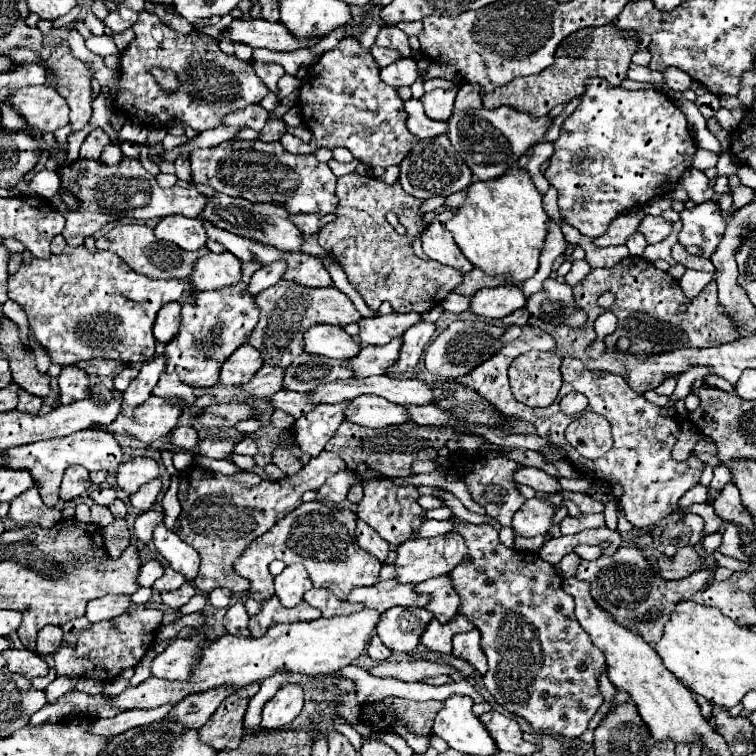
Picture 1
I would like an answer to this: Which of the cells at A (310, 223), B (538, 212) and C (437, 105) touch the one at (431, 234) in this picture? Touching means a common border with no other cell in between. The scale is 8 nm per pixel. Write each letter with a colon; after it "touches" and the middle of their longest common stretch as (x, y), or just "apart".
A: apart
B: touches (457, 246)
C: apart

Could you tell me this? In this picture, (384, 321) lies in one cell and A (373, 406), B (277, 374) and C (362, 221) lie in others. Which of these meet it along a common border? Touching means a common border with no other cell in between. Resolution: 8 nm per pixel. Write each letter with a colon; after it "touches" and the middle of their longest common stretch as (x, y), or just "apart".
A: apart
B: apart
C: touches (409, 312)

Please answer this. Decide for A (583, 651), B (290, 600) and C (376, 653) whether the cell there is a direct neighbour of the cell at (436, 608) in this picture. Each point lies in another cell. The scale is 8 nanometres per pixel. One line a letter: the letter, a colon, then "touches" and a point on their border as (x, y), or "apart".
A: touches (455, 591)
B: apart
C: apart

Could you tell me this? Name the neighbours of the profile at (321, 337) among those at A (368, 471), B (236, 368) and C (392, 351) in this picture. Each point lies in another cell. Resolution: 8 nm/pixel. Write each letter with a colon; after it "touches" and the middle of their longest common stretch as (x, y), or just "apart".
A: apart
B: apart
C: touches (354, 355)

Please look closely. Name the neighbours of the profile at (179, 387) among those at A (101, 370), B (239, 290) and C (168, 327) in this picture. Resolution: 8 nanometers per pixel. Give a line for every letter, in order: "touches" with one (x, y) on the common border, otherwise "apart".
A: apart
B: touches (179, 378)
C: apart

